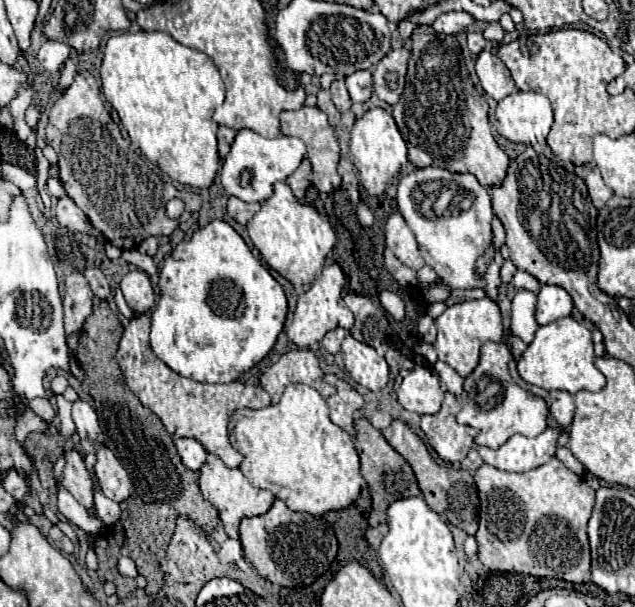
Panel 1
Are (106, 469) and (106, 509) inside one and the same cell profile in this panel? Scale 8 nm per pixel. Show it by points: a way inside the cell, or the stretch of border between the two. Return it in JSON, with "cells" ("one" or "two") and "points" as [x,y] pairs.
{"cells":"two","points":[[98,489],[100,491],[103,491],[103,494],[107,496],[107,498],[110,498],[111,500],[114,500],[115,502],[119,503]]}

